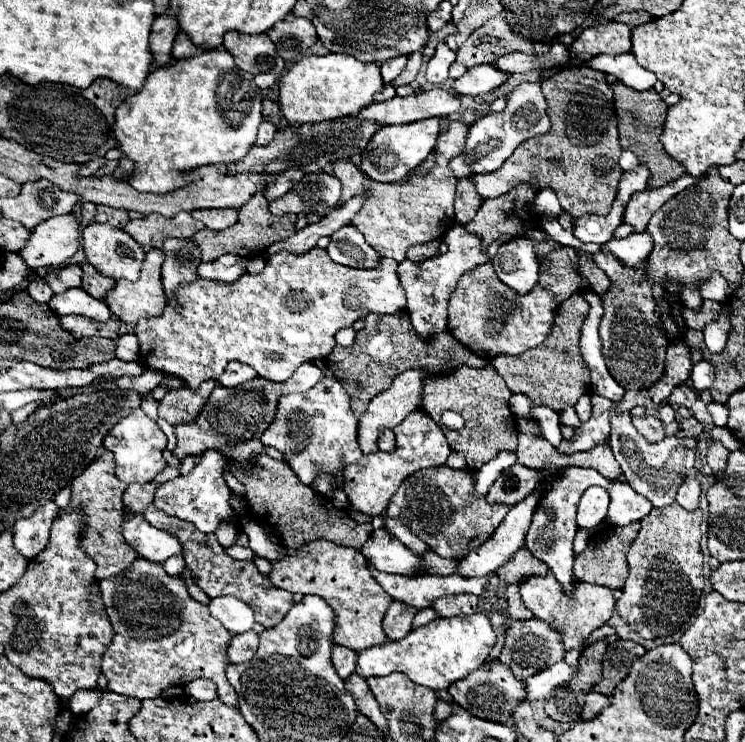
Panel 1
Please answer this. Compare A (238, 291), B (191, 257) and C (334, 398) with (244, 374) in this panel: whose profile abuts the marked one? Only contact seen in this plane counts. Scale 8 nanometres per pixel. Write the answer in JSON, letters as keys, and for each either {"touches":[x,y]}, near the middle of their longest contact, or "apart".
{"A":{"touches":[242,363]},"B":"apart","C":"apart"}

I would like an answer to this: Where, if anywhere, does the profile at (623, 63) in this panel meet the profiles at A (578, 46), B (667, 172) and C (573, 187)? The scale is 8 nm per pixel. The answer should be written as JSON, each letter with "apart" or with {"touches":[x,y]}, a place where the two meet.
{"A":{"touches":[607,54]},"B":{"touches":[633,87]},"C":{"touches":[594,68]}}

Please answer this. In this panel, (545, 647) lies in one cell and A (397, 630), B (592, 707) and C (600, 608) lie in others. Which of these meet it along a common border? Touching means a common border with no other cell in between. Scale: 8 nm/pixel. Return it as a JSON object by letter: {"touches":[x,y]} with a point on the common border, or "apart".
{"A":"apart","B":"apart","C":{"touches":[553,628]}}

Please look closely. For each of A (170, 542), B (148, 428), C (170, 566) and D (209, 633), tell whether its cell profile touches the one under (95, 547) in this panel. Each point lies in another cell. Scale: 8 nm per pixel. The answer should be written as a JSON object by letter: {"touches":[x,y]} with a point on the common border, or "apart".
{"A":{"touches":[124,536]},"B":{"touches":[115,466]},"C":"apart","D":{"touches":[120,572]}}

